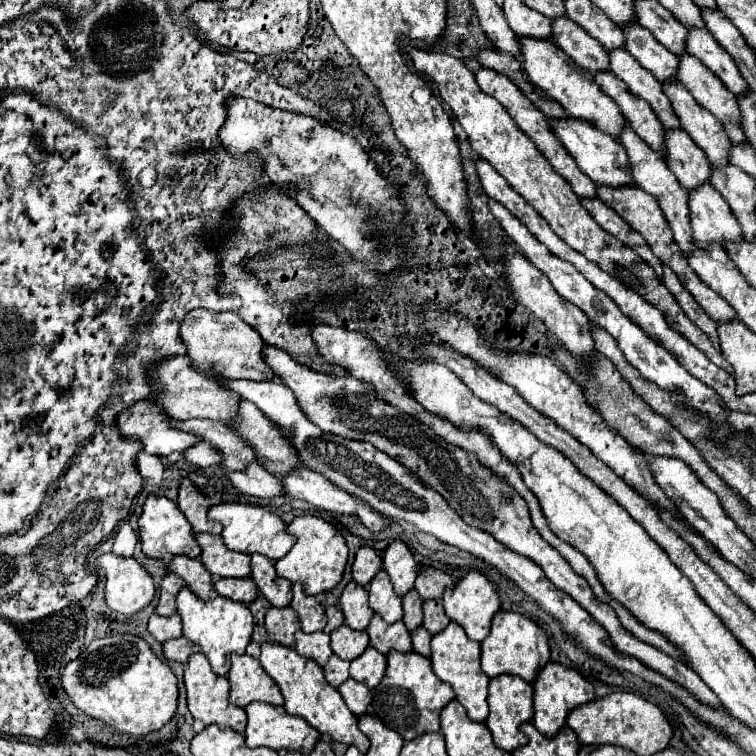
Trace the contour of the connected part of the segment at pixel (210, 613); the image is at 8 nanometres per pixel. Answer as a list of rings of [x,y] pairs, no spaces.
[[[183,587],[177,595],[177,613],[183,619],[183,635],[189,641],[193,641],[199,647],[199,651],[203,651],[203,655],[209,659],[217,675],[227,675],[231,667],[229,655],[231,653],[243,655],[247,643],[251,641],[253,615],[249,607],[237,601],[231,601],[227,597],[221,597],[221,595],[203,601],[189,587]]]

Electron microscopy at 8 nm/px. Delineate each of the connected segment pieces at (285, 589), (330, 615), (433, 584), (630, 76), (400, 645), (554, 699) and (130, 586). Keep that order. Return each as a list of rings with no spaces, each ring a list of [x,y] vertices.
[[[253,555],[251,559],[253,581],[257,583],[259,591],[267,597],[273,607],[287,607],[293,599],[293,583],[287,579],[279,579],[275,573],[275,563],[265,555]]]
[[[327,607],[327,619],[329,619],[329,623],[327,623],[327,627],[325,627],[327,633],[331,633],[333,629],[337,629],[339,625],[345,623],[345,617],[343,617],[341,607]]]
[[[425,567],[415,581],[415,589],[419,591],[421,597],[425,597],[425,601],[441,599],[443,593],[453,587],[455,587],[453,577],[439,569],[433,569],[433,567]]]
[[[625,49],[609,51],[611,55],[611,71],[627,83],[627,87],[633,91],[633,95],[645,99],[665,129],[679,129],[679,117],[675,115],[671,101],[663,93],[663,85],[647,71],[643,69],[633,55],[629,55]]]
[[[375,615],[367,627],[367,633],[371,637],[371,647],[379,649],[383,655],[387,655],[393,649],[395,651],[413,651],[411,633],[405,631],[403,621],[389,625],[379,615]]]
[[[547,663],[537,681],[533,683],[533,705],[535,705],[535,717],[533,717],[533,725],[545,735],[545,737],[555,737],[559,735],[559,731],[567,725],[567,715],[569,711],[573,711],[575,707],[589,703],[595,699],[595,687],[575,669],[569,669],[561,663]]]
[[[105,553],[97,559],[97,565],[105,571],[105,599],[113,611],[131,615],[153,601],[157,587],[147,569],[133,557]]]

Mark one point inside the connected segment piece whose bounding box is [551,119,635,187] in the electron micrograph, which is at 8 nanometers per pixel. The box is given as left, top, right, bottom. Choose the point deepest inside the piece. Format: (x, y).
(597, 154)

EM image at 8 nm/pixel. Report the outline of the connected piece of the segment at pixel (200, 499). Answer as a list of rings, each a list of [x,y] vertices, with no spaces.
[[[183,479],[181,487],[179,487],[177,505],[183,511],[183,515],[189,519],[189,523],[193,525],[195,533],[215,533],[215,535],[219,535],[223,531],[223,527],[219,523],[207,519],[207,511],[211,507],[211,503],[195,487],[195,483],[191,483],[191,479]]]

